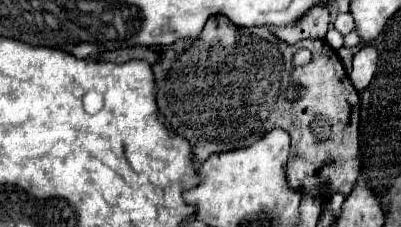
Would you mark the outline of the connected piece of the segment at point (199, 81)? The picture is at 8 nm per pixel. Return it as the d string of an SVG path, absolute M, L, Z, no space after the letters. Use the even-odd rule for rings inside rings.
M211 16L199 40L177 40L167 48L119 48L115 52L103 52L97 60L117 64L121 58L125 58L125 62L137 58L151 64L159 112L171 122L179 136L189 140L193 164L201 164L207 156L217 152L247 148L273 128L283 128L291 136L291 154L287 164L289 188L317 198L329 198L335 192L349 196L353 190L359 178L359 94L355 86L351 86L337 52L325 40L301 40L297 44L287 44L265 26L243 28L235 26L225 16ZM299 48L309 48L313 52L313 60L303 68L295 68L291 62L293 52ZM315 114L337 114L337 132L333 132L325 142L317 142L309 132L309 122L315 118Z

